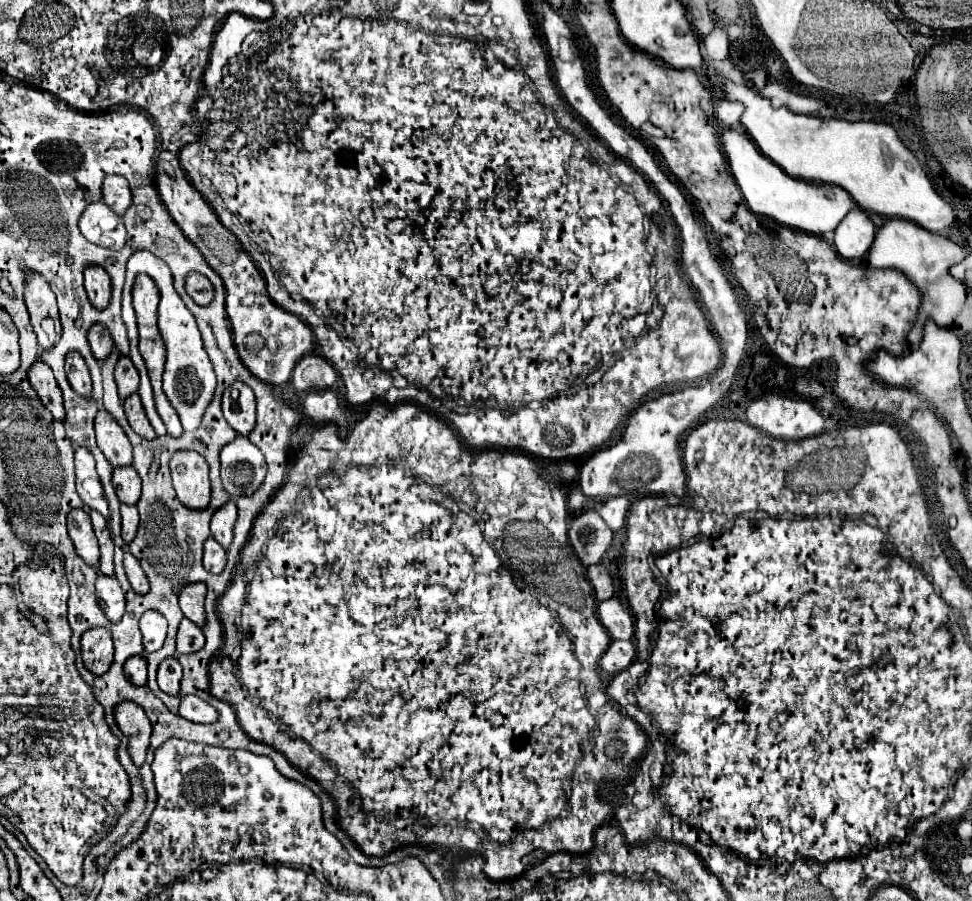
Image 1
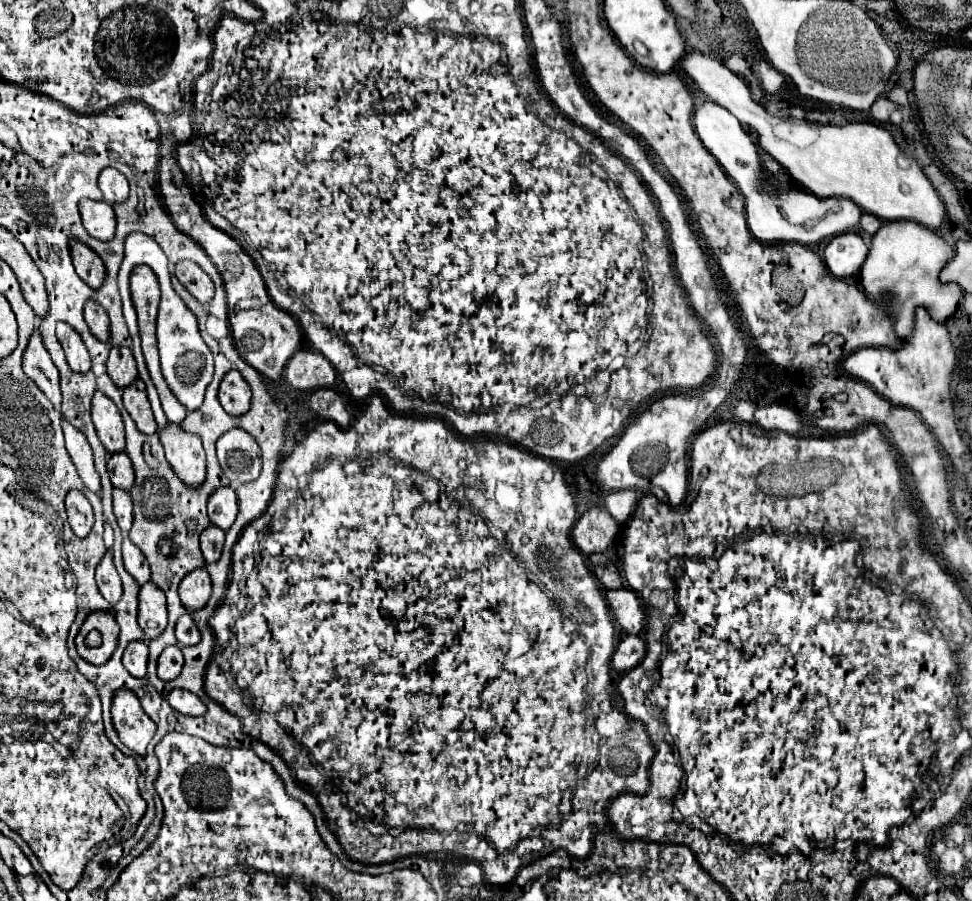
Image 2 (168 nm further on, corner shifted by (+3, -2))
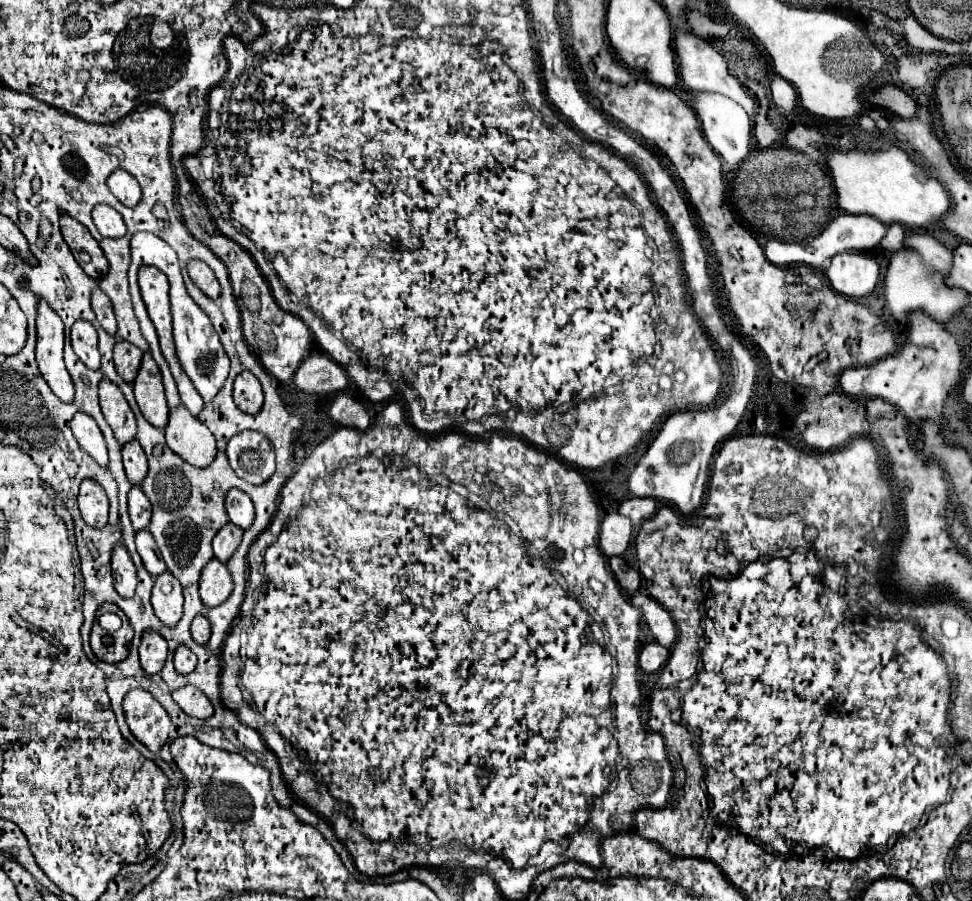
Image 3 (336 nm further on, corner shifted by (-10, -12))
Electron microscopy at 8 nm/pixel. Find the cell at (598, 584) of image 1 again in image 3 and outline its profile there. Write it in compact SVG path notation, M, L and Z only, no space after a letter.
M613 556L613 558L609 560L609 568L613 570L615 580L619 582L619 586L621 586L623 590L627 590L629 594L637 592L637 588L639 588L639 584L641 584L641 576L639 576L637 570L633 570L631 566L627 566L627 562L625 562L621 556Z

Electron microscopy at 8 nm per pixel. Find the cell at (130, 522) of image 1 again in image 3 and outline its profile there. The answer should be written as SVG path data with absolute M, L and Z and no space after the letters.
M137 486L129 490L129 518L131 518L135 532L147 528L151 520L151 502L143 494L143 490Z

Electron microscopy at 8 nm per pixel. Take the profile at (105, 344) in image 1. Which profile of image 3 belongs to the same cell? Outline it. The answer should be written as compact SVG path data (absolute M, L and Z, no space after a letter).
M95 290L91 296L91 304L93 304L93 312L97 316L99 326L107 332L107 334L115 334L117 332L117 322L115 322L115 314L113 314L113 306L111 300L107 296L103 296L101 290Z

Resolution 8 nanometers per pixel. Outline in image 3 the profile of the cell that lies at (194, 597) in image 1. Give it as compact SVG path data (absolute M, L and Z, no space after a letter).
M213 558L201 572L201 580L199 580L201 602L209 608L219 606L229 598L231 590L233 590L231 574L227 572L225 564Z

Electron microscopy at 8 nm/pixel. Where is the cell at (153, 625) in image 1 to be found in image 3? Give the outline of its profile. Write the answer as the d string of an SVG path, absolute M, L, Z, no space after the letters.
M163 572L155 578L151 604L155 616L169 628L173 628L183 616L183 588L169 572Z

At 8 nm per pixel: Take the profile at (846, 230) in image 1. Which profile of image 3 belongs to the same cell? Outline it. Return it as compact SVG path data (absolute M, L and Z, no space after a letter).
M843 252L831 258L831 266L825 274L835 292L861 298L873 292L879 278L879 264L869 254Z

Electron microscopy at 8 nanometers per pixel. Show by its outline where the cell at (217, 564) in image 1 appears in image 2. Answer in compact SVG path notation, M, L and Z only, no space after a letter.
M210 524L202 534L200 534L200 548L202 554L206 558L206 562L216 562L222 554L222 546L224 546L224 536L226 532L214 524Z

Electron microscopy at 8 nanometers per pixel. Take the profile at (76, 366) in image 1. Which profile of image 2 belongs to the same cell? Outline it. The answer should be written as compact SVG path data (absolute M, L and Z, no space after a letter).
M58 322L56 336L58 336L58 342L62 344L62 348L66 352L66 360L70 364L70 368L74 372L90 370L90 354L86 350L80 334L72 326L68 326L66 322Z

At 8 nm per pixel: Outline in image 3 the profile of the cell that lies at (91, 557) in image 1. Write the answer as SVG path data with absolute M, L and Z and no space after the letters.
M85 480L81 484L79 510L81 510L81 516L87 526L91 526L91 528L107 526L109 500L107 500L103 488L95 480Z

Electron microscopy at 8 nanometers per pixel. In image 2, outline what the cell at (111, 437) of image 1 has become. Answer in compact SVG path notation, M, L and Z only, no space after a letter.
M100 390L92 396L92 420L100 442L108 452L124 450L124 422L116 404Z

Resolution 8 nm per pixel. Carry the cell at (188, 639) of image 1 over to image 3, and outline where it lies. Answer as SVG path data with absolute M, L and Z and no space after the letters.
M195 616L195 620L191 622L191 634L193 634L193 640L197 644L207 644L207 640L211 636L209 622L203 616Z

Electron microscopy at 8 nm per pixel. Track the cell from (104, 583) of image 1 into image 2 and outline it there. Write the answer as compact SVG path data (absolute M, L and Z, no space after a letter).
M110 550L104 554L102 562L96 568L96 584L98 584L100 594L110 604L118 602L118 598L122 596L122 582L120 582L120 576L116 572L116 566L112 562L112 552Z

